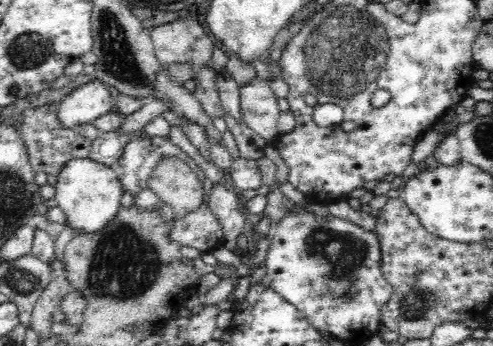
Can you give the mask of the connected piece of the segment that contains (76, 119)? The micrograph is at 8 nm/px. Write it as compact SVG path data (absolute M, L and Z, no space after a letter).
M98 79L83 84L63 97L59 103L58 120L65 129L72 129L84 123L93 123L113 112L115 99L109 85Z

